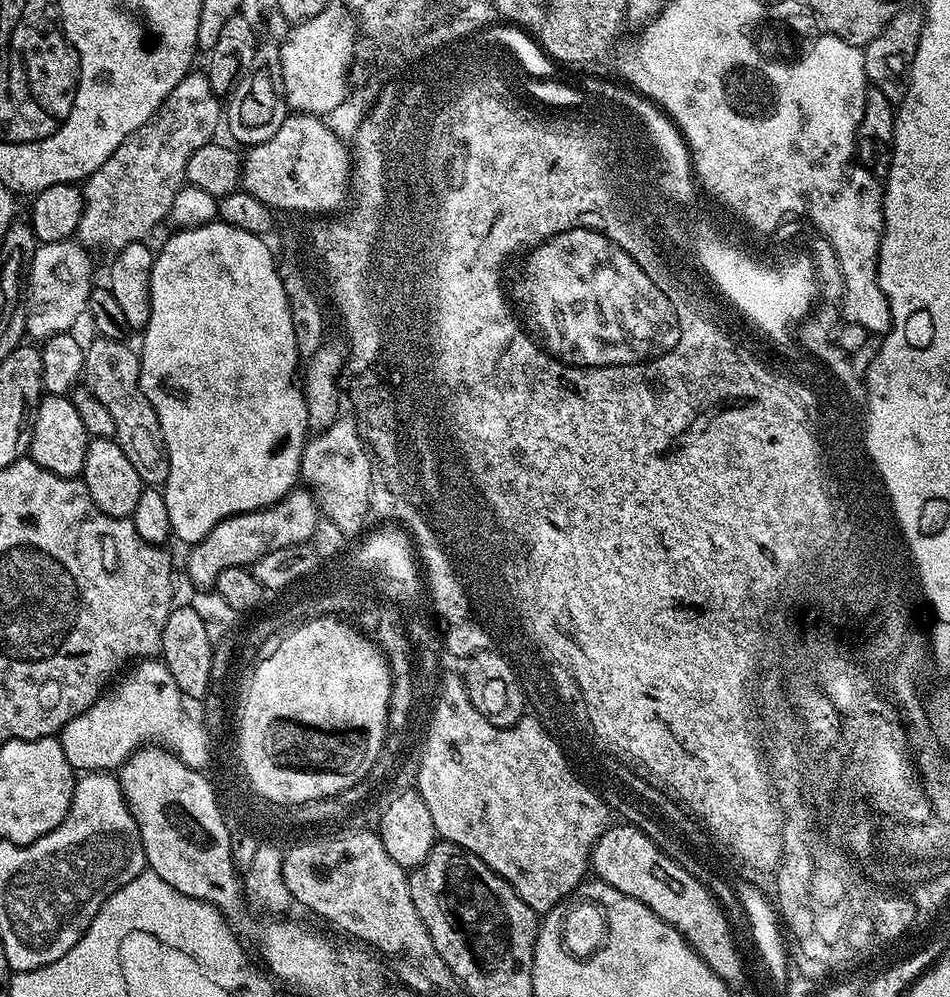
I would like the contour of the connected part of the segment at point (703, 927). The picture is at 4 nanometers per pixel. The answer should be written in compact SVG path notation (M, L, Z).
M627 822L620 825L622 825L621 828L618 826L609 827L608 831L602 834L602 838L594 846L590 868L595 879L603 880L605 884L614 886L614 890L645 904L651 912L658 914L658 918L662 918L664 923L674 926L683 934L684 939L694 949L696 955L704 959L706 966L710 966L710 970L718 971L728 979L736 979L736 976L740 975L739 961L742 959L742 952L736 949L732 928L728 925L727 918L724 917L725 909L720 904L714 906L704 891L688 879L682 866L661 852L646 834Z

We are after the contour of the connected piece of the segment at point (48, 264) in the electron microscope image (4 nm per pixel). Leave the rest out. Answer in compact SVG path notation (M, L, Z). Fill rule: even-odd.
M59 240L57 243L37 245L26 275L26 297L24 300L25 333L31 339L45 340L56 333L71 331L80 316L82 318L85 315L88 296L94 286L93 281L89 281L92 276L90 256L91 253L83 245L72 240Z

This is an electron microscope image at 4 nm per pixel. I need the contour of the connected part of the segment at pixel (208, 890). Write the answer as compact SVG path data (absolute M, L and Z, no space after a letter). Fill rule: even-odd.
M145 746L132 753L129 760L120 765L118 779L124 802L132 811L134 822L138 822L144 858L150 871L158 874L162 882L170 882L176 892L204 900L213 904L223 916L235 918L246 901L242 895L241 877L232 861L234 837L228 832L220 813L212 781L203 771L186 766L169 749L159 746Z

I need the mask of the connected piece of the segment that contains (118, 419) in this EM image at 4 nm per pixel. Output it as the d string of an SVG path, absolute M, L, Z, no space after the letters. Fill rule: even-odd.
M96 338L92 345L89 343L84 349L82 384L83 387L90 390L90 394L94 394L94 398L98 398L98 402L102 402L102 406L106 406L110 418L114 418L114 430L116 431L114 439L122 446L122 454L130 458L134 470L138 470L138 478L145 486L163 486L168 477L168 451L164 445L162 426L158 422L158 414L154 414L154 406L150 406L146 394L142 394L140 358L137 349L135 347L127 348L126 345L124 340L105 340L103 338Z

